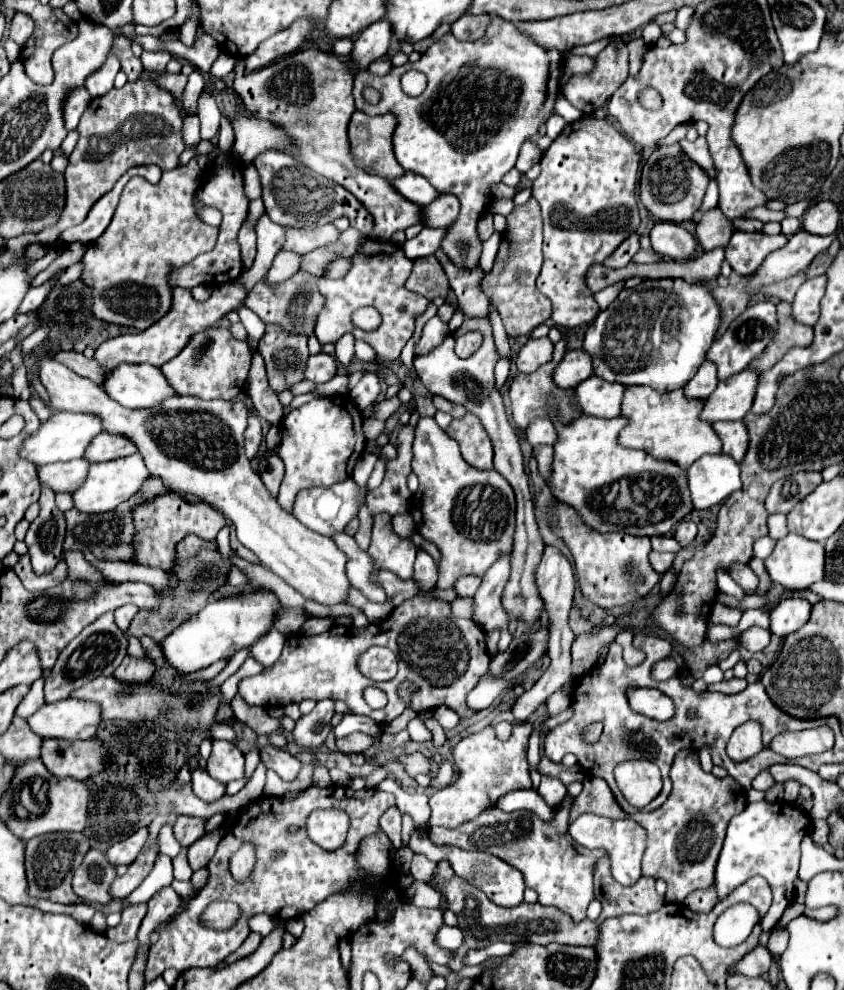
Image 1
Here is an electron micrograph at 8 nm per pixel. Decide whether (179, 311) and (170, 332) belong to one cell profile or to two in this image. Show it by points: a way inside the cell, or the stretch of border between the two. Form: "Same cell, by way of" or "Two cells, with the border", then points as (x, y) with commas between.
Same cell, by way of (178, 322)

